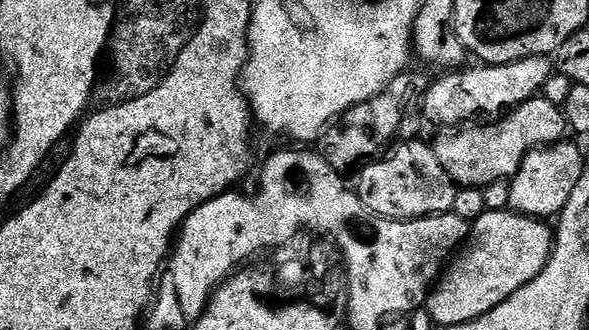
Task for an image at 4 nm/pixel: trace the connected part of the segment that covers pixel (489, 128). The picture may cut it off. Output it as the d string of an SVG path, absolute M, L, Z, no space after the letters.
M542 94L518 104L502 118L490 122L471 122L454 130L443 130L433 140L441 166L460 189L489 189L498 180L510 181L517 174L523 159L535 148L560 143L568 135L567 119L560 105L549 102Z

